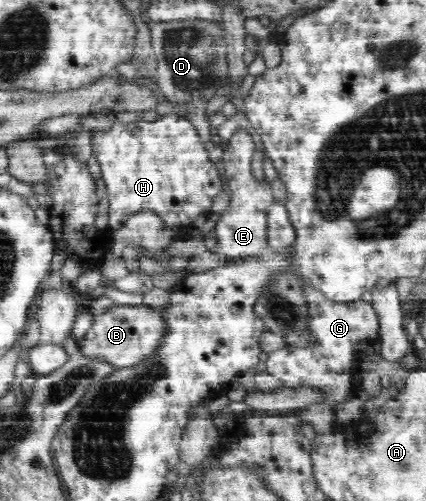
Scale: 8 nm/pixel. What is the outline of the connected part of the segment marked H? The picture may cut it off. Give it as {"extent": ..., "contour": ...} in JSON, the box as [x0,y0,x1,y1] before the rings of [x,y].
{"extent":[92,113,224,231],"contour":[[[171,113],[169,115],[165,115],[165,117],[161,117],[155,121],[146,122],[146,121],[138,121],[131,123],[122,123],[118,120],[112,125],[109,131],[96,131],[94,130],[94,134],[92,135],[92,146],[93,146],[93,155],[96,157],[99,162],[99,166],[101,166],[101,174],[103,180],[105,180],[105,186],[108,191],[109,197],[109,223],[108,225],[114,230],[119,229],[126,221],[130,215],[136,214],[138,211],[143,210],[151,210],[153,212],[157,212],[161,218],[163,218],[163,222],[165,222],[165,226],[167,228],[173,228],[174,230],[183,231],[186,226],[191,225],[194,219],[197,219],[200,215],[211,212],[211,203],[213,203],[213,197],[215,197],[224,186],[224,179],[222,176],[222,169],[219,165],[215,165],[213,161],[209,158],[207,154],[207,149],[205,148],[205,144],[201,141],[201,137],[197,134],[197,130],[195,126],[187,120],[185,117],[181,117],[181,115],[177,113]]]}

